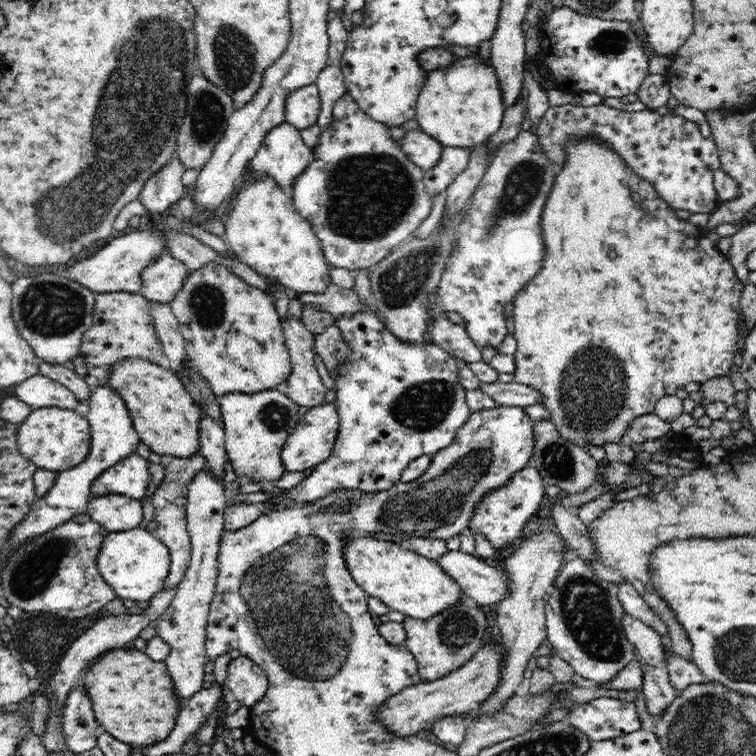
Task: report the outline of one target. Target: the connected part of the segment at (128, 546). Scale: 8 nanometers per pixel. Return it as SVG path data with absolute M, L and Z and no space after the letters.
M140 527L122 532L109 532L102 541L102 548L98 556L98 571L110 587L114 588L116 597L132 600L137 603L150 601L164 586L172 564L169 548L154 532L140 529Z

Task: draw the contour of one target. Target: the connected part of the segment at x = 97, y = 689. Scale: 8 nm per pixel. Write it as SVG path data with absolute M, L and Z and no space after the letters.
M131 646L111 649L103 654L88 674L84 674L83 684L90 690L98 724L102 724L114 738L129 745L150 746L164 740L174 728L183 703L174 691L167 664L156 662Z

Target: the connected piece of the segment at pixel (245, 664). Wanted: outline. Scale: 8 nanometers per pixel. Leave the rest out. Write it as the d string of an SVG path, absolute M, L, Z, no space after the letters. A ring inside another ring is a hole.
M244 655L230 661L226 684L230 694L249 708L257 704L269 690L266 671Z

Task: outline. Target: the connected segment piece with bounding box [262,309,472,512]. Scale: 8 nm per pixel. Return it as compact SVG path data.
M366 309L351 315L342 315L335 318L335 325L341 332L343 341L347 344L347 348L350 350L350 356L348 360L344 361L341 365L337 366L337 377L335 378L335 392L337 405L337 413L339 416L339 427L337 430L337 437L333 446L332 454L330 458L327 458L324 462L317 464L313 467L312 473L306 476L296 487L291 488L287 493L274 495L273 498L266 502L266 510L274 510L274 508L290 508L290 506L302 506L305 502L314 502L318 498L324 498L326 494L330 494L334 490L360 490L360 491L378 491L388 490L388 488L394 486L400 480L400 474L410 462L415 458L436 454L438 450L442 450L443 447L450 446L451 442L454 442L454 436L458 432L458 429L468 420L471 415L471 410L466 403L466 391L460 385L458 381L458 368L456 368L456 358L451 356L446 350L436 343L428 343L426 341L418 341L414 344L406 344L406 341L400 341L394 337L394 334L390 333L387 329L386 323L381 322L381 317L374 309Z

